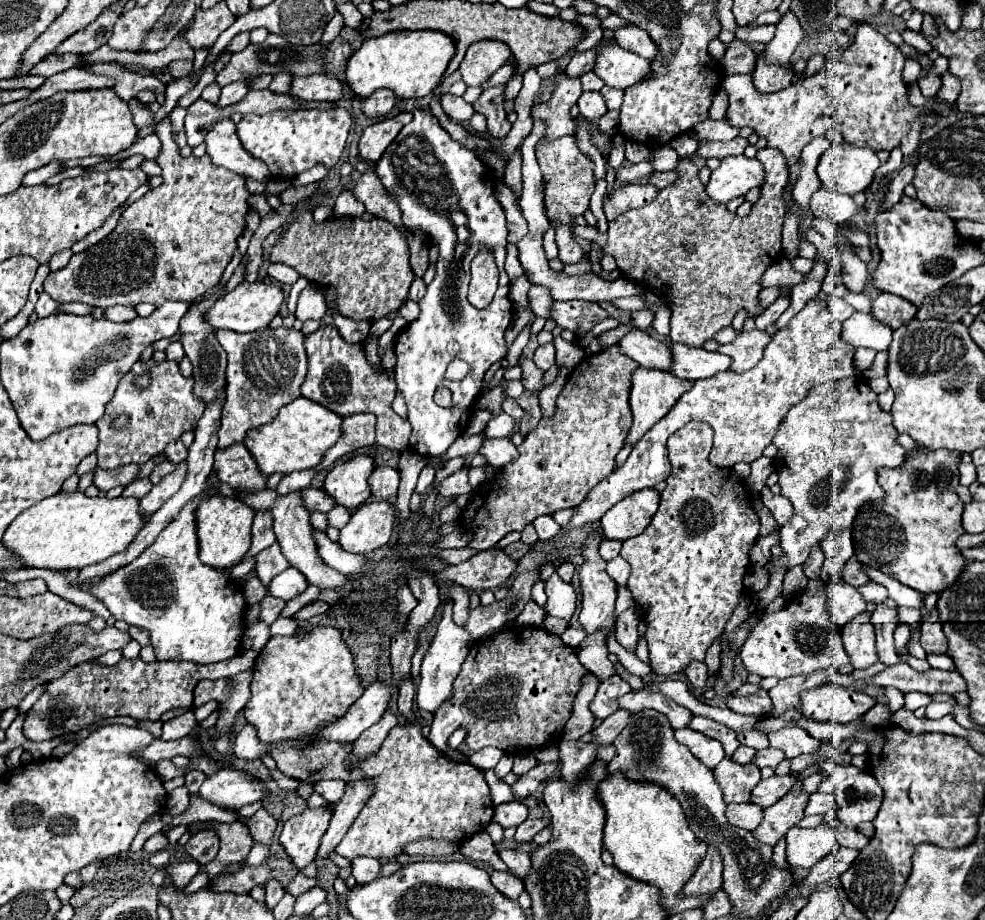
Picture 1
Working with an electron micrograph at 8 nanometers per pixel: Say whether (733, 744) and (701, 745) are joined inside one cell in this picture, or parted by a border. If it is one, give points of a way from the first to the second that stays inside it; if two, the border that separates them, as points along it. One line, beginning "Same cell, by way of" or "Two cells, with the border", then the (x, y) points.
Two cells, with the border (688, 727), (721, 742), (727, 757)

